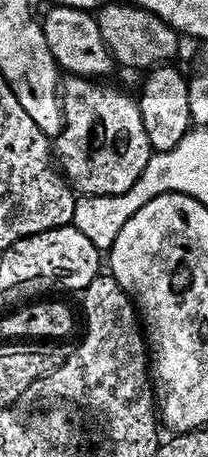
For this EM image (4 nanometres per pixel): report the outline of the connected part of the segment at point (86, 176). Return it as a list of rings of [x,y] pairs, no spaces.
[[[68,76],[60,84],[60,107],[64,109],[64,126],[54,140],[54,154],[58,159],[58,169],[68,179],[69,186],[77,195],[114,196],[126,192],[142,168],[154,153],[150,139],[146,137],[146,127],[142,125],[142,112],[137,99],[112,86],[100,86],[99,81],[79,76]]]

